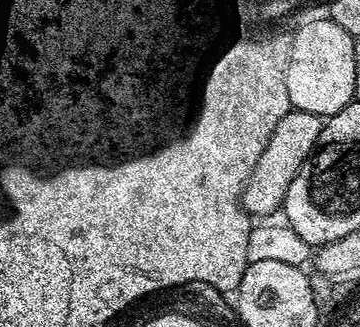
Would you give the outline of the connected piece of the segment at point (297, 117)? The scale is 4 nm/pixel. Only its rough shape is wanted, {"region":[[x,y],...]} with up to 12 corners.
{"region":[[324,119],[278,121],[244,182],[249,216],[281,210]]}

